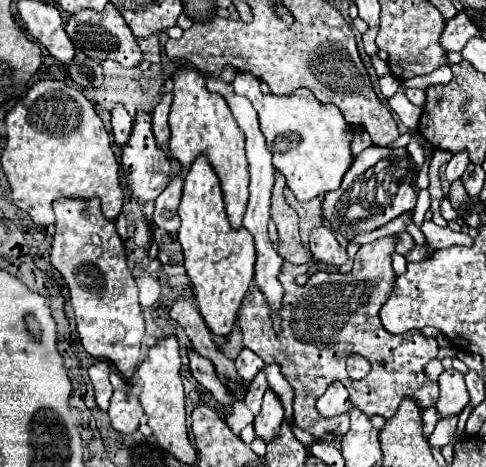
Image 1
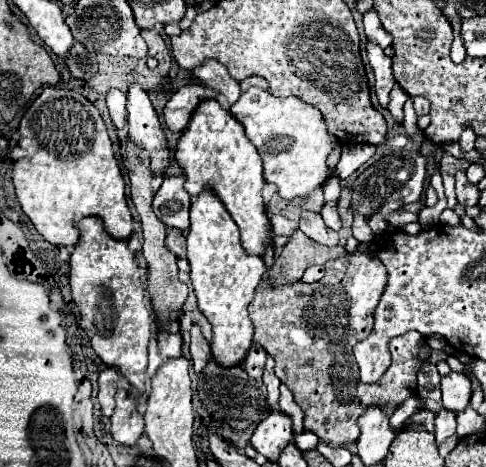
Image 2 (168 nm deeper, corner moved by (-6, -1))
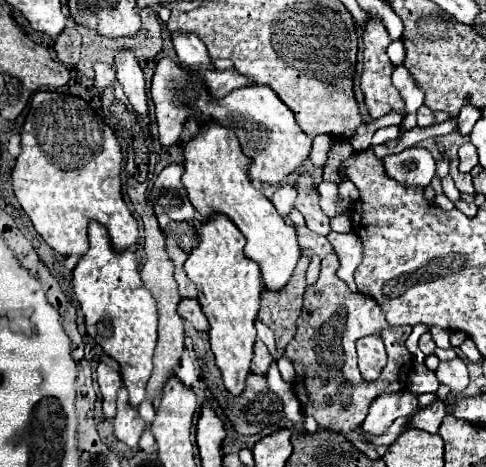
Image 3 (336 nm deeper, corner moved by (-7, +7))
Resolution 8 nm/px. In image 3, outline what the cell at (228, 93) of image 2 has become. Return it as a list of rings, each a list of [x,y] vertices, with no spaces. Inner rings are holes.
[[[171,32],[171,40],[175,46],[175,52],[179,60],[195,70],[213,70],[211,58],[207,56],[207,50],[197,34],[183,34],[183,32]]]

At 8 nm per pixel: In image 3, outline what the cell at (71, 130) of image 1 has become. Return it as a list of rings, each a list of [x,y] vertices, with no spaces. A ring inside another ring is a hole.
[[[37,92],[29,104],[25,124],[21,128],[21,154],[13,166],[13,192],[33,222],[39,236],[61,256],[83,256],[89,250],[87,226],[91,220],[103,224],[111,236],[117,252],[137,246],[137,220],[129,212],[121,196],[121,160],[123,150],[115,132],[101,120],[101,116],[81,98],[63,92]]]

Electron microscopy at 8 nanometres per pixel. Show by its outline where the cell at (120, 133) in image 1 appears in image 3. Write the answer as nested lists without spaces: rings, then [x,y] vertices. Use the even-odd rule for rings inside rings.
[[[95,62],[93,66],[95,66],[95,68],[93,68],[93,70],[95,70],[93,86],[95,86],[99,92],[103,92],[109,84],[115,82],[115,68],[109,66],[109,64],[103,64],[103,62]]]

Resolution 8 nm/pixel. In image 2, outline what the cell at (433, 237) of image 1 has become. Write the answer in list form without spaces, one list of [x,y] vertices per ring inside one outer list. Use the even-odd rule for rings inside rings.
[[[392,212],[388,216],[388,224],[402,228],[408,222],[418,222],[418,214],[410,214],[410,212]]]

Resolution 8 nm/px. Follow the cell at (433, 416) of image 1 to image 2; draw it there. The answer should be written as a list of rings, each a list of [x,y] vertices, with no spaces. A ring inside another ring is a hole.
[[[420,410],[420,412],[416,412],[404,426],[422,424],[428,432],[434,432],[434,418],[436,418],[436,412],[432,412],[432,410]]]

